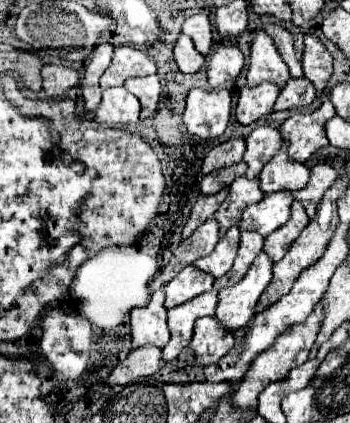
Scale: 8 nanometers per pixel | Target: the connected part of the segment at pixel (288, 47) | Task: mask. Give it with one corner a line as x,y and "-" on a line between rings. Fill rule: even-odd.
267,23
265,31
271,35
277,51
281,53
283,61
287,63
291,77
303,77
301,71
301,57
303,57
303,33
291,33
289,29
281,27
279,23

